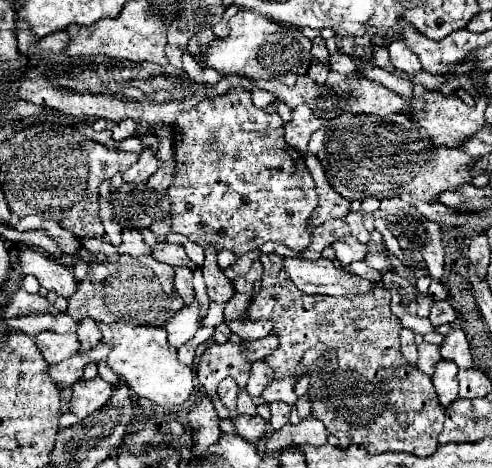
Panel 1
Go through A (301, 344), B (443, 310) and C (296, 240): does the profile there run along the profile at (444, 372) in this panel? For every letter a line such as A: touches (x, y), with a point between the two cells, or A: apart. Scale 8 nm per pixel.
A: touches (435, 393)
B: apart
C: apart

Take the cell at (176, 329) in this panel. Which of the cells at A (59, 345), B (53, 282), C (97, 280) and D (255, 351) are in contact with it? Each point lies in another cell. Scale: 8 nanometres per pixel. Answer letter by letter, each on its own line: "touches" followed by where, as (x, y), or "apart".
A: apart
B: apart
C: touches (173, 315)
D: apart

